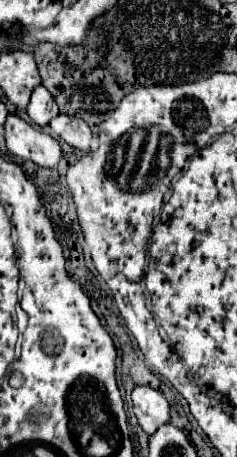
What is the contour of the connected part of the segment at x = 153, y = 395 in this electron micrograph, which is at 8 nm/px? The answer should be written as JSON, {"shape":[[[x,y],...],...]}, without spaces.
{"shape":[[[134,387],[132,403],[138,423],[148,435],[154,435],[162,425],[170,423],[170,403],[156,389]]]}

